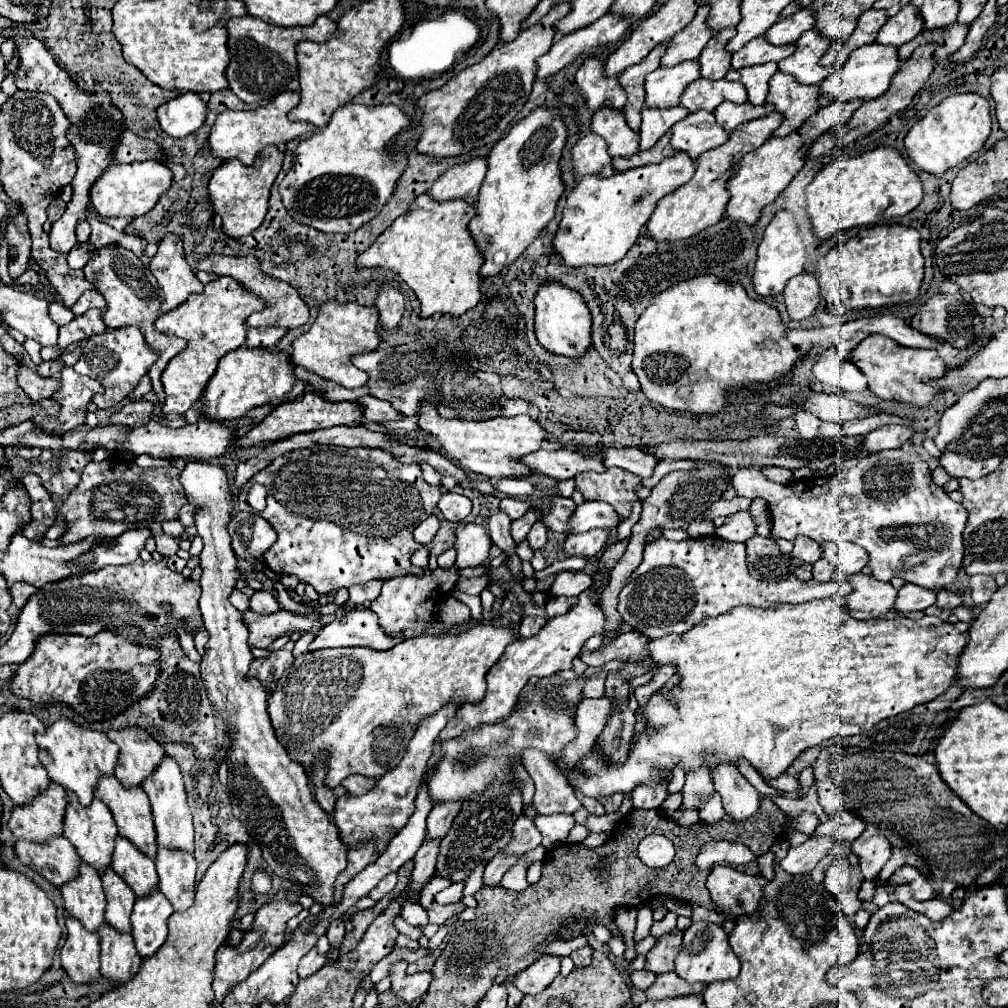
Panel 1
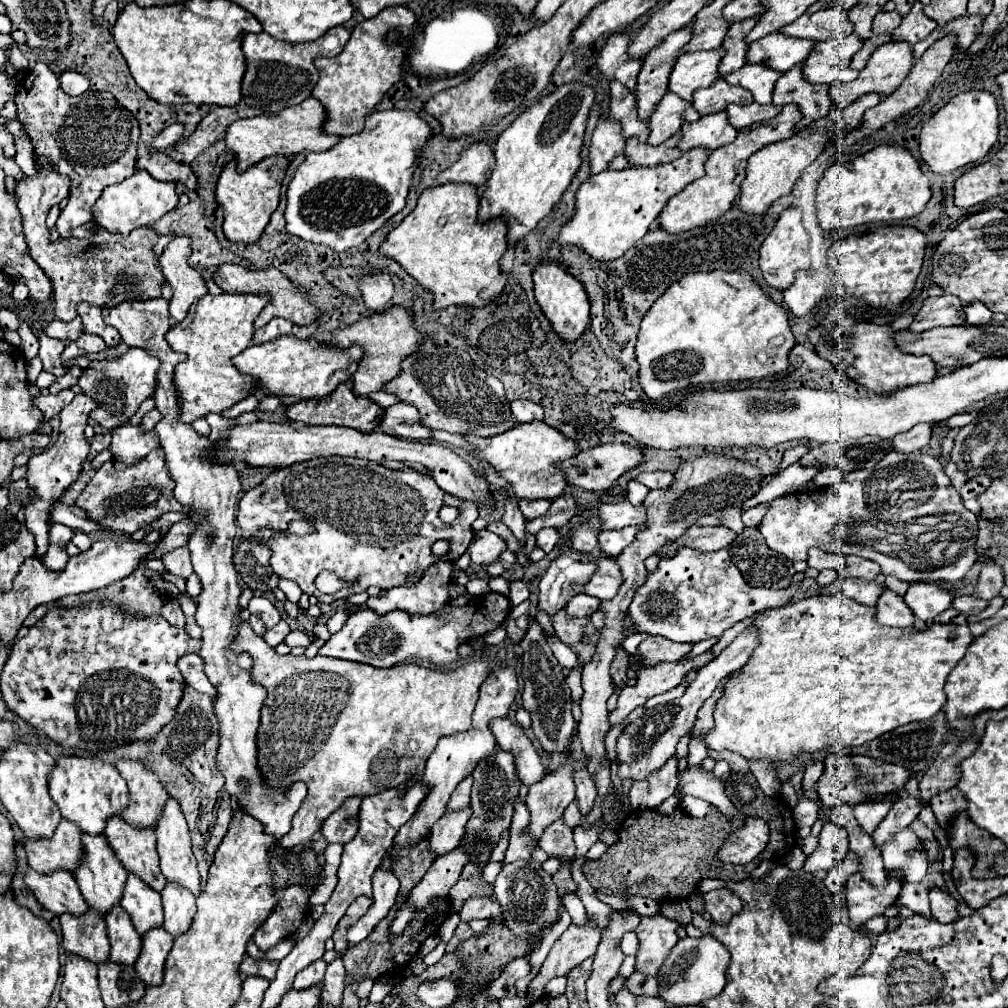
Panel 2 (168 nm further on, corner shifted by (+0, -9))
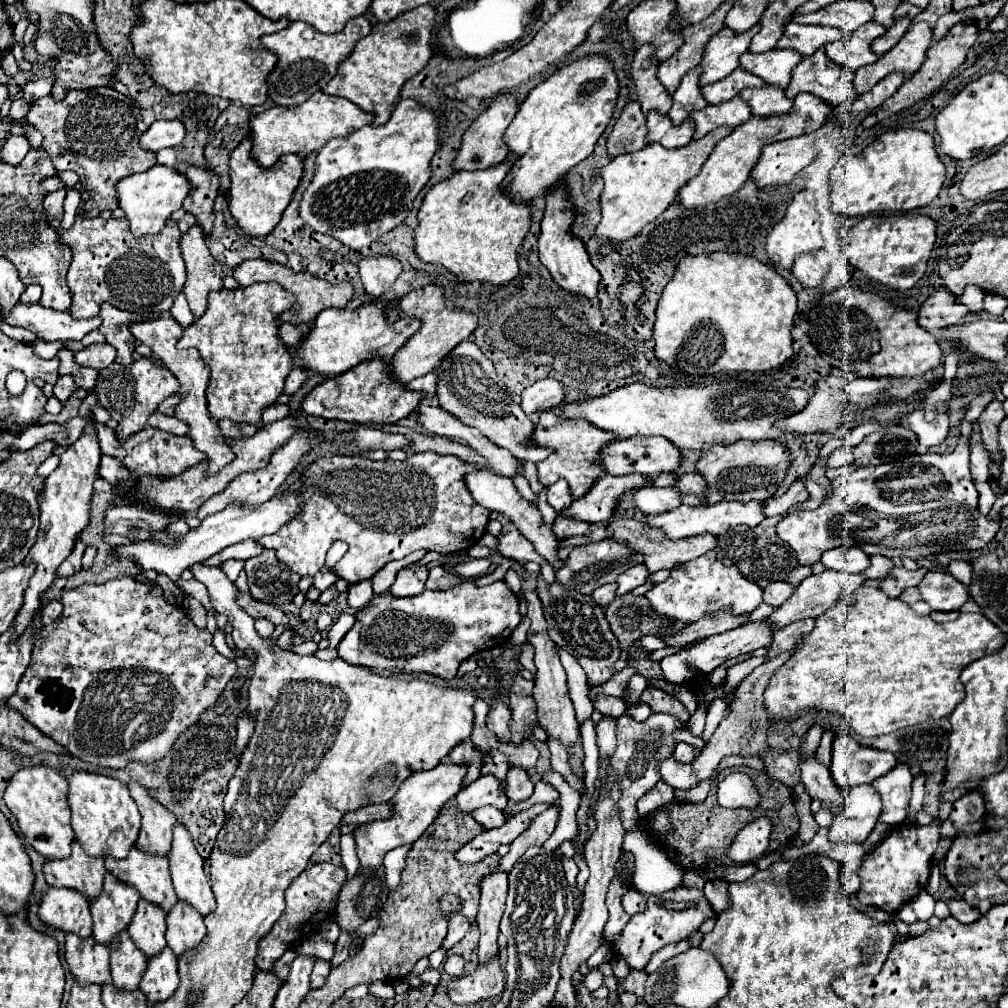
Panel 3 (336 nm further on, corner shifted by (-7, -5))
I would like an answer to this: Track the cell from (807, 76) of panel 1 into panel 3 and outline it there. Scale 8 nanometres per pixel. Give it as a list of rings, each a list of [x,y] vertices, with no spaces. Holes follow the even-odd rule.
[[[869,21],[863,27],[855,29],[855,33],[849,39],[827,43],[825,53],[835,63],[839,63],[851,71],[857,71],[859,67],[877,61],[877,55],[871,51],[871,41],[875,37],[881,37],[885,31],[887,29],[883,25]]]

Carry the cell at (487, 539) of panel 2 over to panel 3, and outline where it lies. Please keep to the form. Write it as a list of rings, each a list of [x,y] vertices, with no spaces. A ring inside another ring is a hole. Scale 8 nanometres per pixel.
[[[513,523],[503,525],[503,533],[499,535],[499,551],[503,557],[515,559],[517,563],[537,561],[545,567],[545,559],[531,547],[531,541],[527,541]]]

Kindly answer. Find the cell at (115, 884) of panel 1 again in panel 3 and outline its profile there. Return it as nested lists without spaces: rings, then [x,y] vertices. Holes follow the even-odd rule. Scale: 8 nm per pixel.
[[[121,931],[109,945],[111,951],[111,975],[113,985],[123,991],[133,991],[139,987],[139,981],[145,973],[147,959],[135,947],[127,931]]]

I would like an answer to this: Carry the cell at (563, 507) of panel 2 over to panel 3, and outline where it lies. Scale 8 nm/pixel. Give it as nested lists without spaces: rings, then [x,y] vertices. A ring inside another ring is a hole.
[[[603,475],[585,497],[575,499],[573,505],[561,513],[579,521],[609,523],[621,497],[627,491],[637,491],[645,485],[651,485],[651,479],[645,475]]]

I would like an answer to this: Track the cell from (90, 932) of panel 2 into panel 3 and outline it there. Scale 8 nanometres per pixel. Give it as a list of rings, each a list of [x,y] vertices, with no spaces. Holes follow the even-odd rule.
[[[69,933],[65,943],[65,961],[79,985],[107,985],[111,983],[109,973],[109,949],[107,945],[95,943],[93,937],[79,939]]]

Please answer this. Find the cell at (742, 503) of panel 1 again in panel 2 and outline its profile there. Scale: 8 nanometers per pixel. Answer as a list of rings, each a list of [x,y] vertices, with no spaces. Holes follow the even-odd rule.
[[[756,505],[756,507],[746,509],[746,511],[742,513],[744,525],[746,525],[746,527],[758,527],[760,521],[762,521],[762,517],[764,517],[764,513],[766,513],[766,509],[768,509],[766,505]]]

